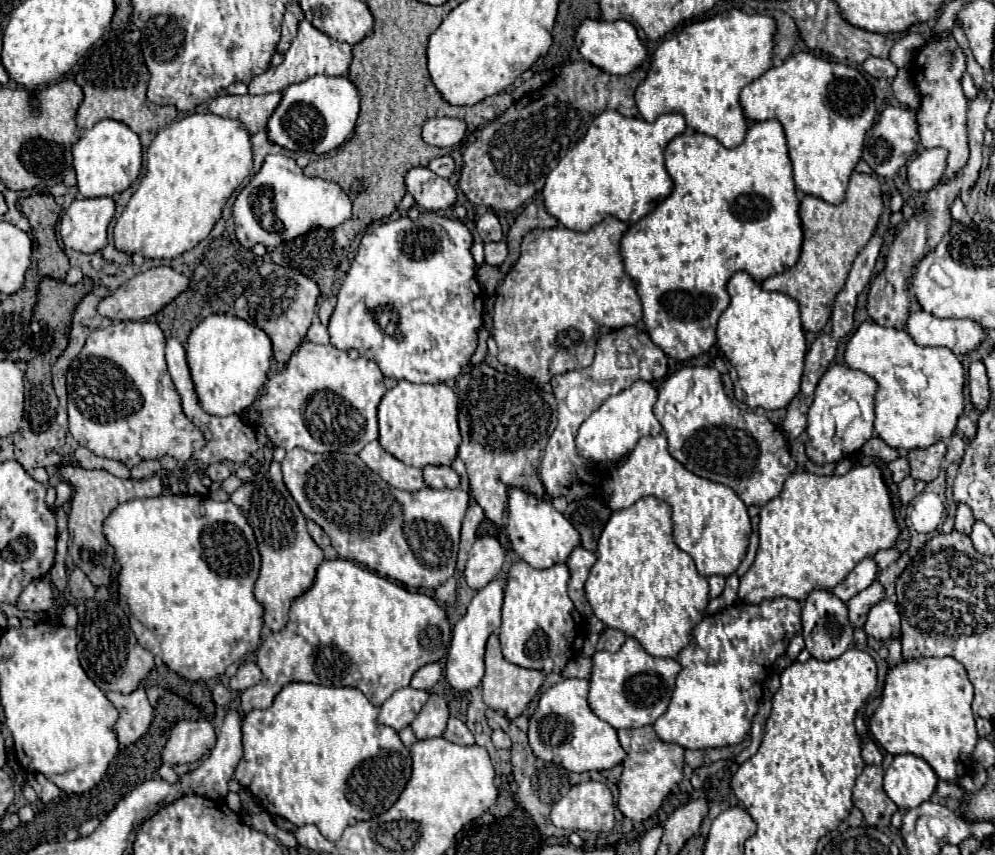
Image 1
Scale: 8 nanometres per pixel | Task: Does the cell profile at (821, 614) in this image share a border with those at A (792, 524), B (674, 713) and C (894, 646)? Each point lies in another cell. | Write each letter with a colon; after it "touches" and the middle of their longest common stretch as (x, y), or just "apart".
A: touches (815, 590)
B: touches (800, 617)
C: apart

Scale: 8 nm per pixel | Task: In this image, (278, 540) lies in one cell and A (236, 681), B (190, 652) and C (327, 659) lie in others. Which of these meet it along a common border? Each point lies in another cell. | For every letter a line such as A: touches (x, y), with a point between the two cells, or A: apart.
A: apart
B: touches (260, 558)
C: touches (296, 598)

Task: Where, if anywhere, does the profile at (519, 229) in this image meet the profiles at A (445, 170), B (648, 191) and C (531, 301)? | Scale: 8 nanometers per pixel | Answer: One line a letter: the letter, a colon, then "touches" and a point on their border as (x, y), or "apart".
A: apart
B: touches (546, 209)
C: touches (521, 242)

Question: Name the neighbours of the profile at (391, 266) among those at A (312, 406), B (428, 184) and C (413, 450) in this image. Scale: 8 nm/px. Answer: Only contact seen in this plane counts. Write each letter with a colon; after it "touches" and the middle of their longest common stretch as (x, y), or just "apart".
A: touches (374, 362)
B: touches (432, 211)
C: touches (421, 383)

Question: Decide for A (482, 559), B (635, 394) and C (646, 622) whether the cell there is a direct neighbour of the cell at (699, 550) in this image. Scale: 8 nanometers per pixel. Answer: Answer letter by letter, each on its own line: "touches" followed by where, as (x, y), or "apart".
A: apart
B: touches (640, 438)
C: touches (672, 528)

